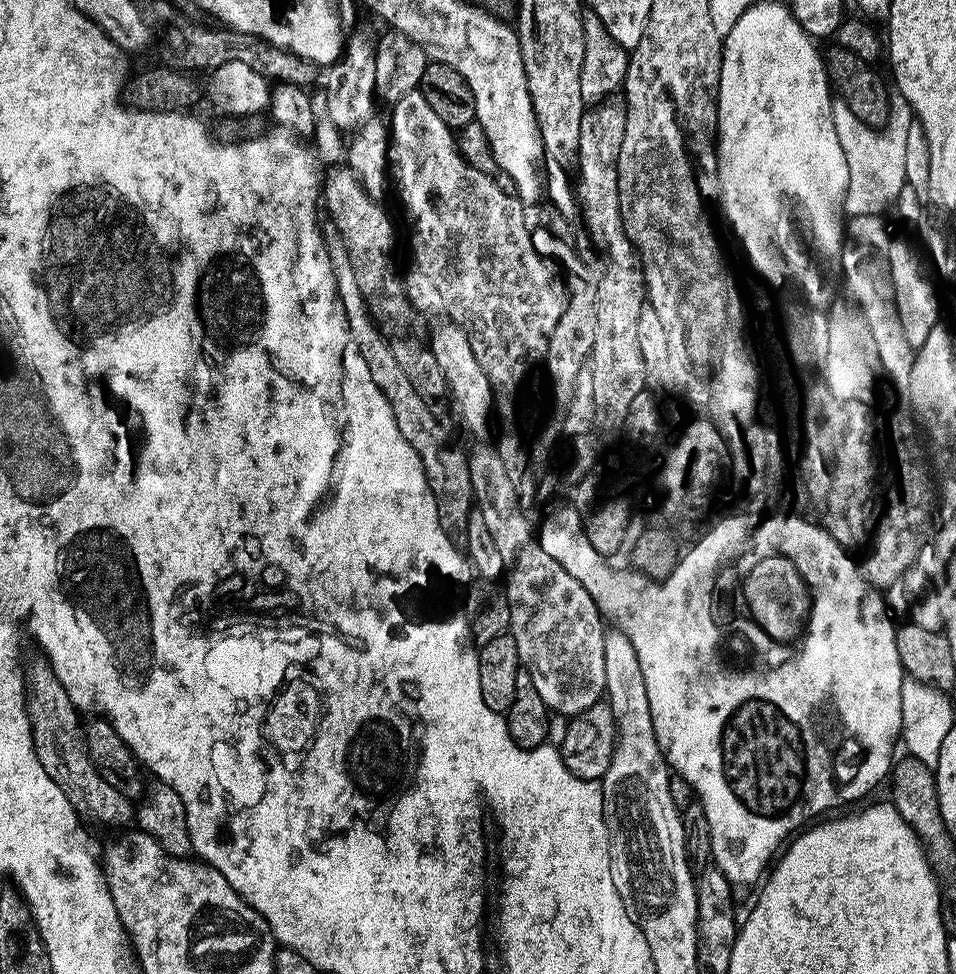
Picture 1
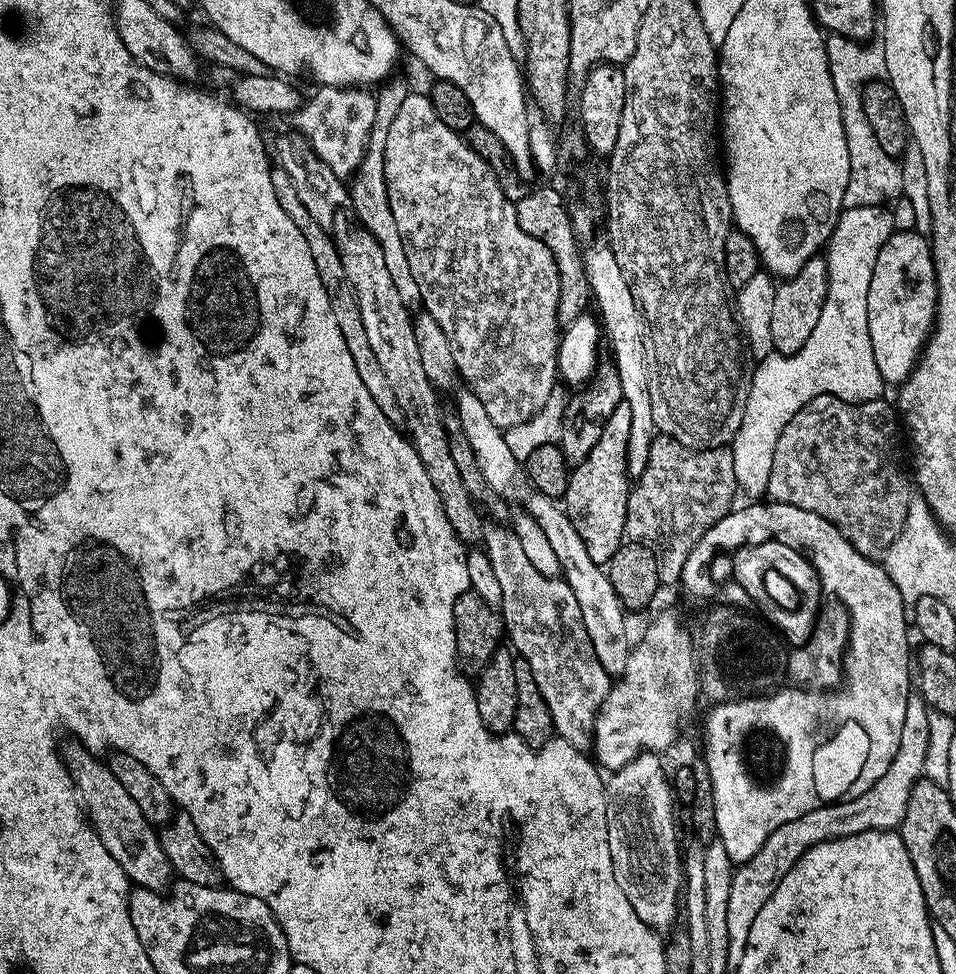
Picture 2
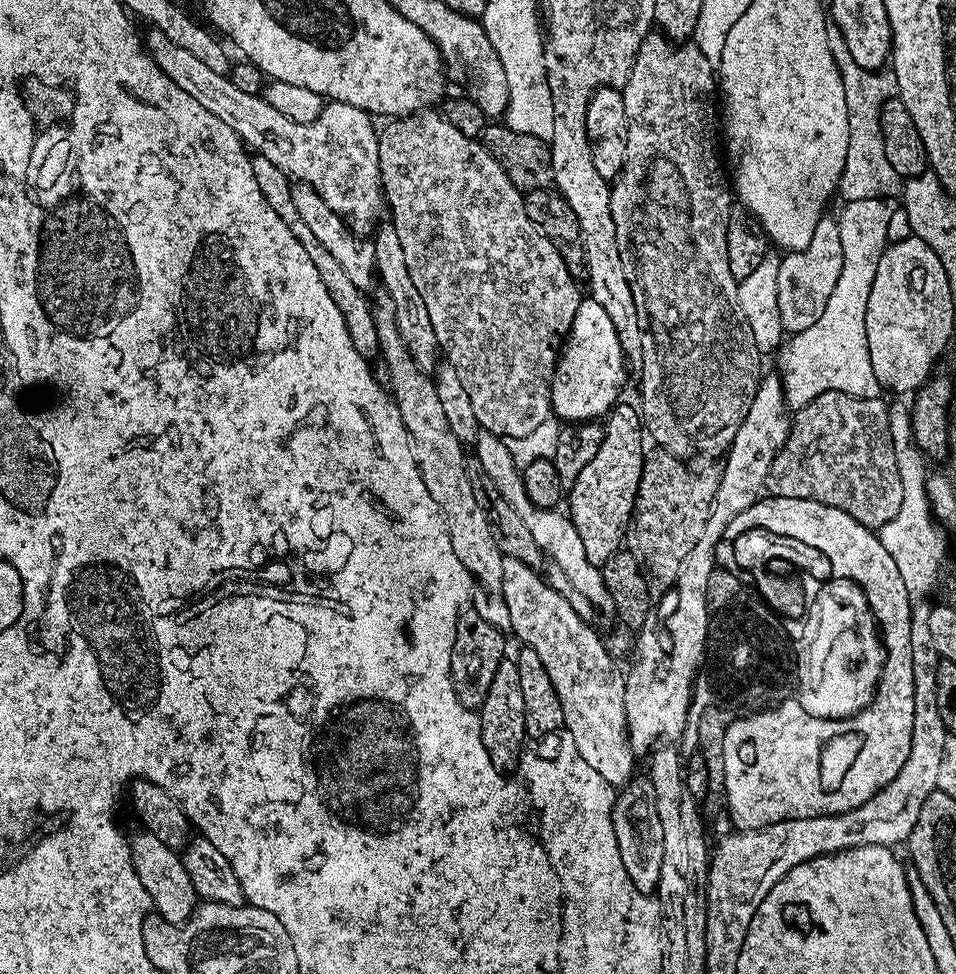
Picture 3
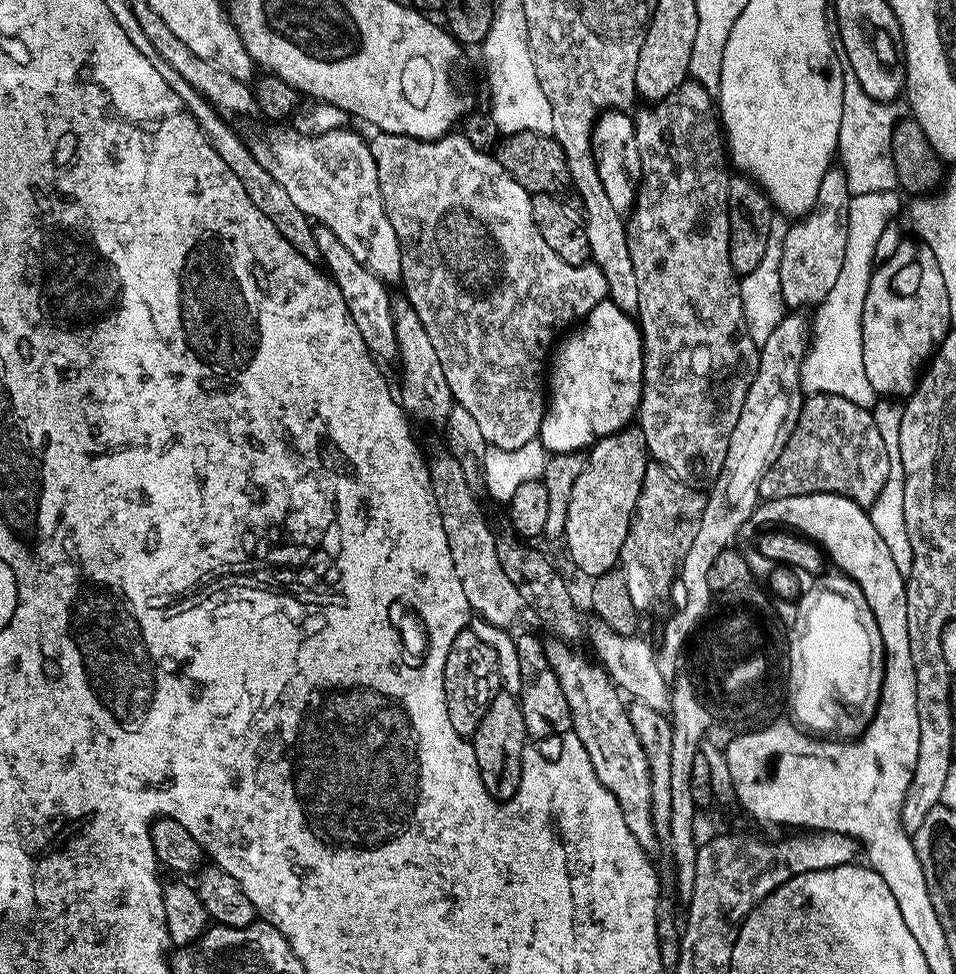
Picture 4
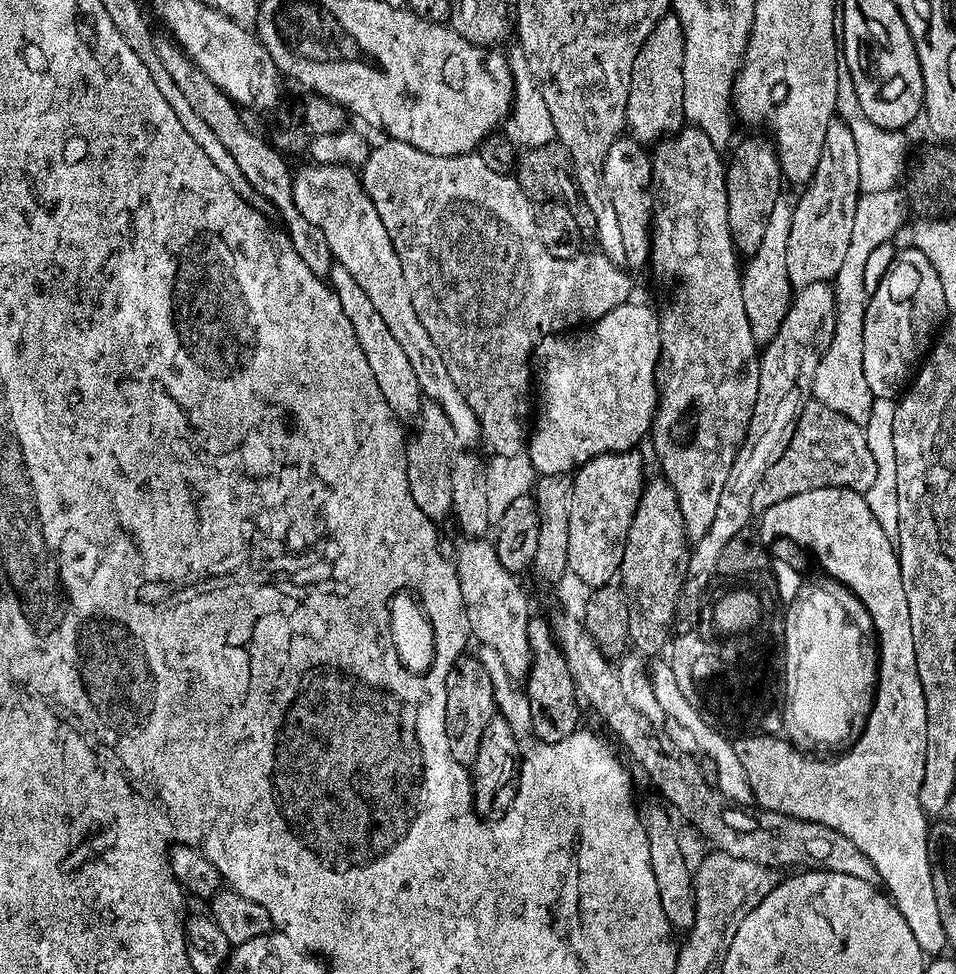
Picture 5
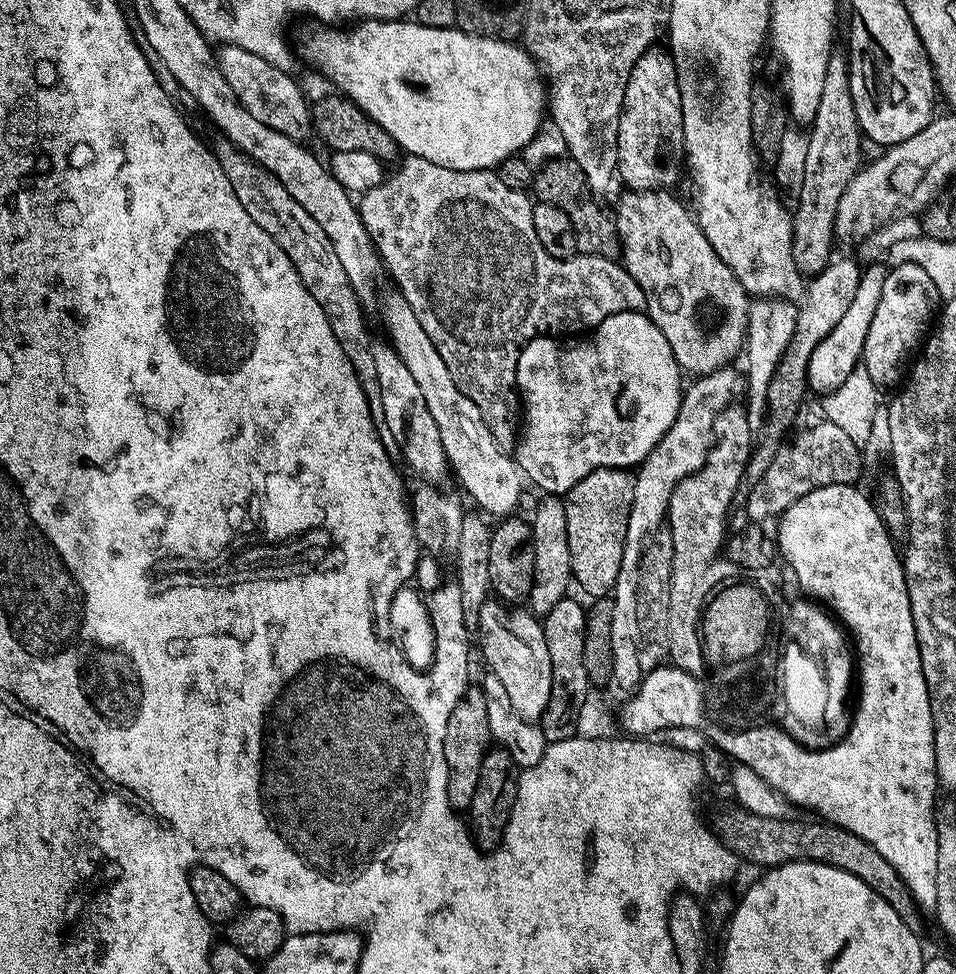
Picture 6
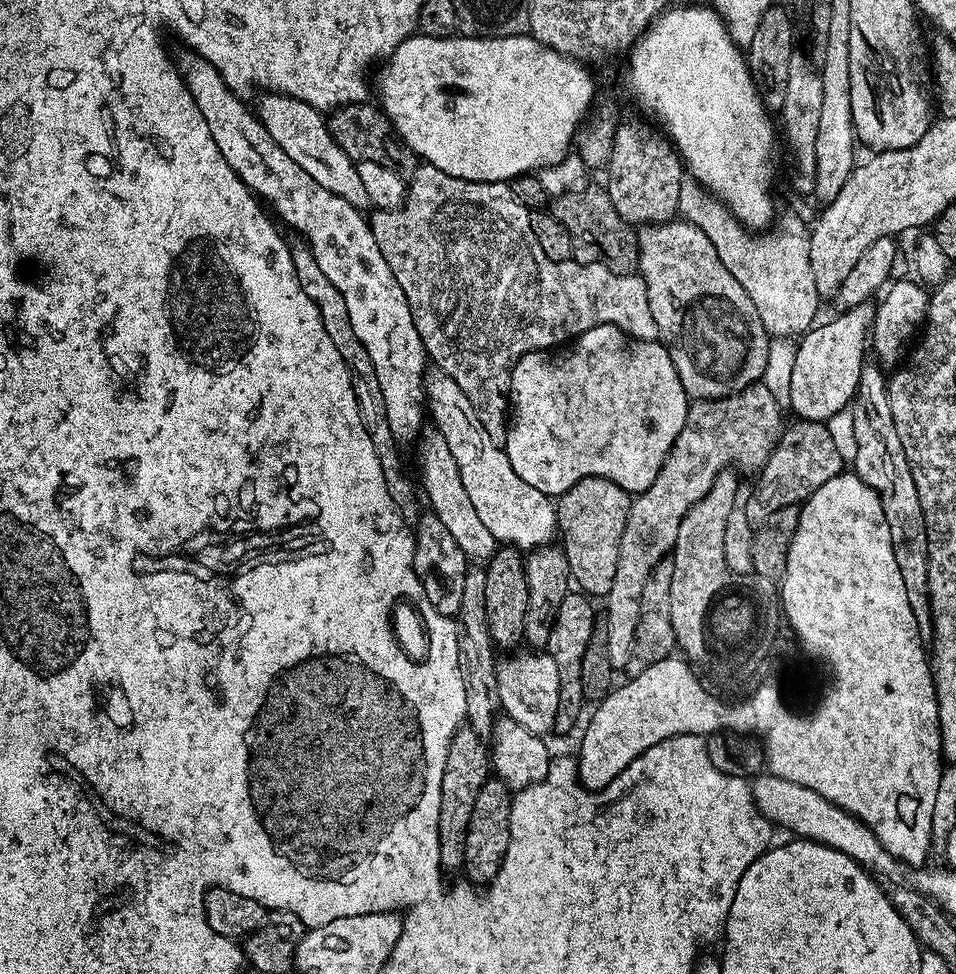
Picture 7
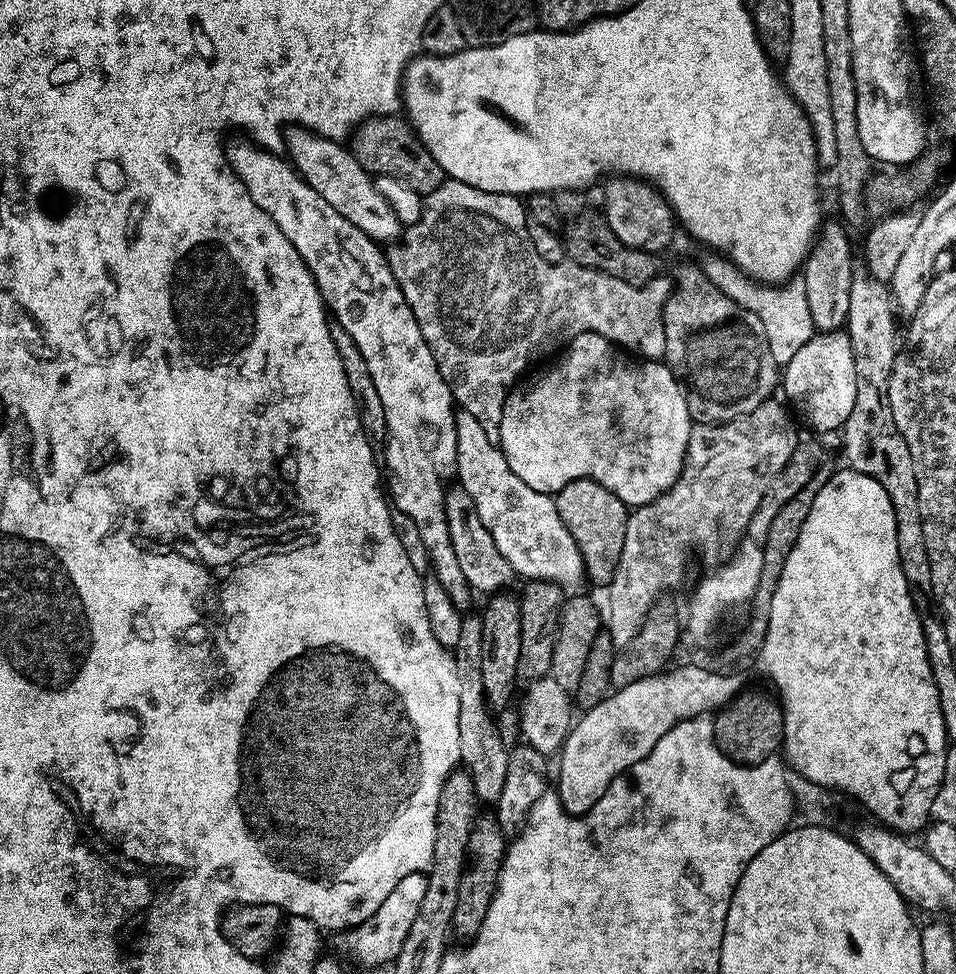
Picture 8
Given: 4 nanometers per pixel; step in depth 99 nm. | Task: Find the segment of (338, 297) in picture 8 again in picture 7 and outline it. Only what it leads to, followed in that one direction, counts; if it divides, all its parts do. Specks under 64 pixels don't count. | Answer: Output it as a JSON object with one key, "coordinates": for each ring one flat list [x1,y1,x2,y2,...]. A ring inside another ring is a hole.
{"coordinates":[[184,50,184,53,180,56,180,60,178,56,178,67,180,69,180,76,184,80,184,85,188,87,188,92,192,95,192,102,199,119,204,120,206,126,210,126,210,134,214,138,214,146,218,146,221,161,223,161,227,168,234,170,236,177,239,178,253,194,259,197,265,205,272,204,273,209,271,208,271,211,275,213,277,217,280,215,294,231,301,232,301,234,305,236,301,237,303,237,308,248,314,254,314,258,318,262,318,268,322,270,322,274,326,274,326,278,330,278,330,282,334,282,334,288,338,290,338,294,342,294,342,302,346,302,346,311,350,313,350,326,354,326,354,334,358,334,358,342,362,342,362,346,366,346,366,354,370,354,370,362,374,362,374,374,378,374,378,386,382,386,382,398,386,398,386,418,390,418,392,436,397,442,404,442,404,440,412,439,415,441,417,437,421,435,422,429,425,427,425,425,423,426,424,420,426,424,424,377,430,361,427,352,424,350,422,338,418,334,418,326,414,326,414,318,412,317,410,306,406,302,406,294,402,294,402,286,398,286,398,278,394,278,390,266,386,266,386,258,382,258,382,250,378,250,378,242,374,242,374,234,372,233,369,221,366,219,366,216,364,216,365,213,346,201,346,199,339,197,338,194,331,193,330,190,326,190,325,187,314,182,314,180,310,178,310,175,306,174,306,172,302,170,276,142,274,142,273,138,270,138,266,126,262,124,255,111,253,111,251,107,247,108,247,106,228,89,228,87,230,87,229,81,221,76,219,68,215,68,206,58,202,58,197,52,191,50]]}

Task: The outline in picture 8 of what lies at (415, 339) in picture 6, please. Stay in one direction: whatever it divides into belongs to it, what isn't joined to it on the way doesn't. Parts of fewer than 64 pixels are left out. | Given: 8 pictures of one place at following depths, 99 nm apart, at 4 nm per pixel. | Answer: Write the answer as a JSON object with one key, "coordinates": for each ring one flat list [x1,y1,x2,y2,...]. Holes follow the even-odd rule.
{"coordinates":[[457,411,456,413,456,466,455,475,460,475,459,487,470,494,482,526,490,530,494,546,502,553,502,558,510,562,517,577,529,580,551,580,565,590,572,590,575,584,585,583,582,554,566,530,566,522,558,518,556,501,547,492,526,486,504,457,504,451,486,438,486,430,478,426,478,420]]}

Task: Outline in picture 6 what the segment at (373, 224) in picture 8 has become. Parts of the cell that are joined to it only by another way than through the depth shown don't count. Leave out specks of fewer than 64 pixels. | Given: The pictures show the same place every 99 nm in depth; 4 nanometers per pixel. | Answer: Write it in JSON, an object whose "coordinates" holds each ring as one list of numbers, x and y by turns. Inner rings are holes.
{"coordinates":[[225,44,216,52,216,60,220,64,226,82,238,94,238,102,250,110,258,122,286,134,291,140,307,141,311,137,312,116,309,101,304,101,304,92,296,85,295,75,275,68,266,58,258,58,257,52,242,50,233,44]]}

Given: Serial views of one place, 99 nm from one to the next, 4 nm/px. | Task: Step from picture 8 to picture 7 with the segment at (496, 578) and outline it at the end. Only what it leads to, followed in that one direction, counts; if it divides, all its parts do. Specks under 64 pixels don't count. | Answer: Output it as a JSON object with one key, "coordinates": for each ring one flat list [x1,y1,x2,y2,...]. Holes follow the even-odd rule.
{"coordinates":[[428,431,423,433,419,441,420,453,416,456,417,462,420,463,418,482,422,487,423,499,426,504,428,499,428,504,432,507,429,508,431,515,437,516,446,526,446,530,454,534,454,542,462,546,469,561,487,562,496,552,498,541,494,538,494,534,490,534,490,530,486,530,486,525,480,521,478,513,474,511,474,505,466,494,466,486,462,486,462,474,458,474,458,462,454,462,454,454,450,454,450,446,446,446,446,438,442,438,442,434,438,431]]}

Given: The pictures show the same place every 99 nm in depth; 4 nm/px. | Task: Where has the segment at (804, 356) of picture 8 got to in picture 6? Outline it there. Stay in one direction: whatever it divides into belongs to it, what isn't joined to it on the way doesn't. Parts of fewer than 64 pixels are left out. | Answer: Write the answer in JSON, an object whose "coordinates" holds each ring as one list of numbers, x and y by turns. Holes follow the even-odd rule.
{"coordinates":[[882,262,869,263,862,271,854,299,850,302,849,309,842,314,842,319,834,326,834,330,826,338,820,340,818,346,810,356,807,368,807,387,812,391,827,394,842,384,849,374,859,365,863,357,865,340,870,332,871,319,878,308,882,298,882,289,888,277,889,267]]}

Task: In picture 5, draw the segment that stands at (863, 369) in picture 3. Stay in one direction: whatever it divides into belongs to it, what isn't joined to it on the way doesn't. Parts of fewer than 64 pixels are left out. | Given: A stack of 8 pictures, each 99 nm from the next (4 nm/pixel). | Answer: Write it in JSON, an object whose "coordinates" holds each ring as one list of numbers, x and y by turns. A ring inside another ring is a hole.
{"coordinates":[[899,187,877,192,865,192,857,198,857,209,854,210,854,228,850,233,850,246,847,247,846,258,838,269,834,279,836,293,836,325,834,336,826,354,818,362,818,370,814,374,812,396,821,400,830,410,838,410,838,414,846,414,850,422,864,426,870,418,870,406,873,397,870,386,866,386,866,374,862,374,862,330,864,315,868,305,869,294,863,281,865,277,866,258,877,247,888,241,895,241,896,231,909,223,910,209,908,197]]}

